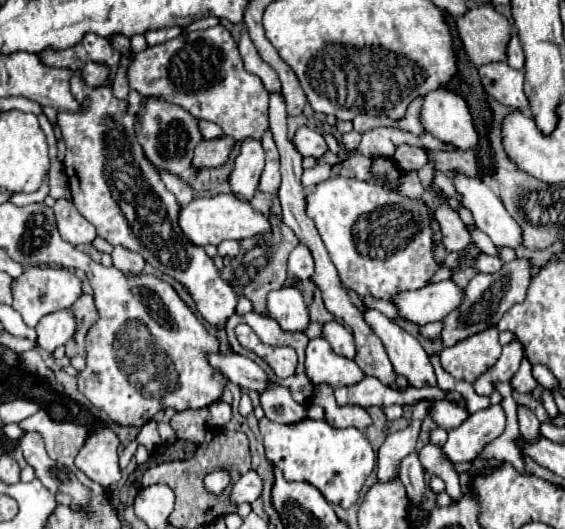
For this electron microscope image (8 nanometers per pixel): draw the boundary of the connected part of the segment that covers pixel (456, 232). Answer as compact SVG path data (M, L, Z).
M435 195L435 199L437 199L435 217L437 217L437 221L439 221L439 225L441 225L441 231L443 231L443 245L445 245L445 249L447 249L447 251L459 251L459 249L463 249L463 247L471 241L471 235L469 235L465 223L459 219L459 215L457 215L455 211L451 211L451 209L447 207L447 203L445 203L443 199L439 199L437 195Z

